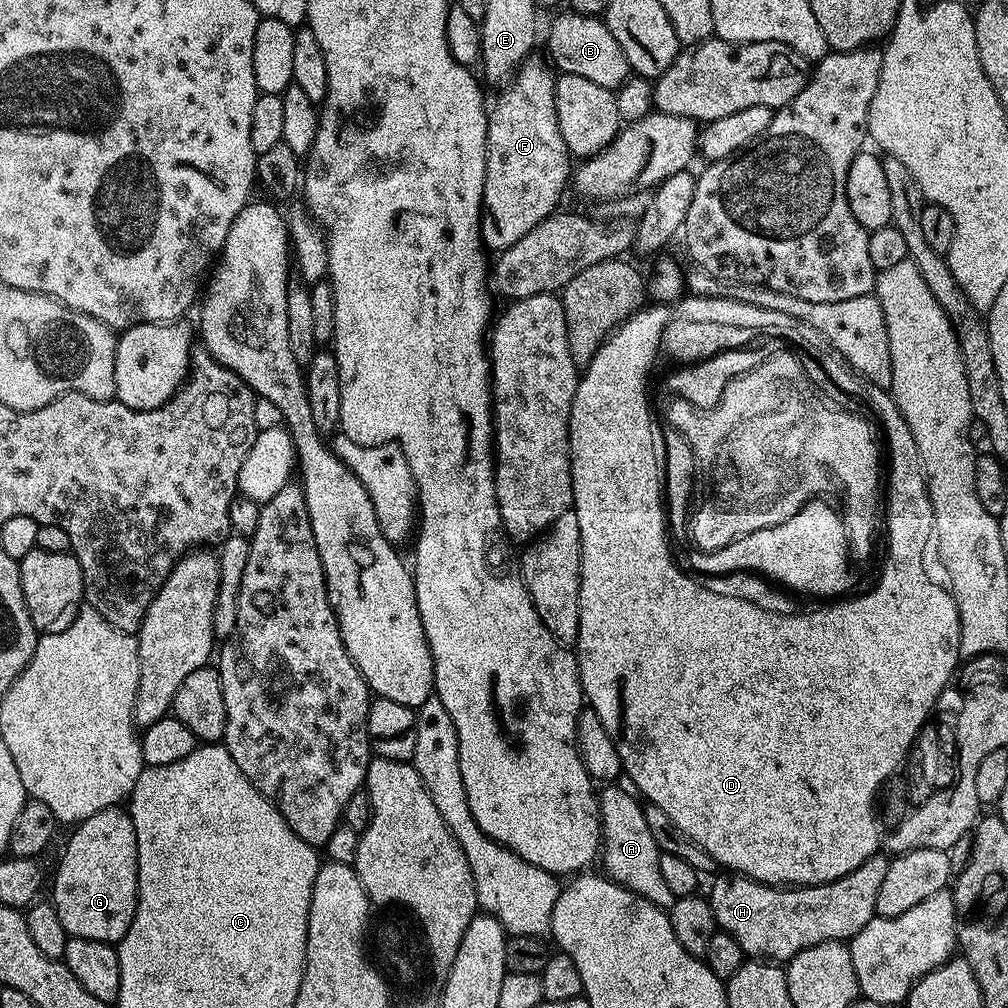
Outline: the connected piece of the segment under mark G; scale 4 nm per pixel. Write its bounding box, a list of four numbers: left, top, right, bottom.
[50,807,136,945]

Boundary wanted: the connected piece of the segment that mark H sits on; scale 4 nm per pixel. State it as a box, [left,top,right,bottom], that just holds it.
[706,854,889,962]

